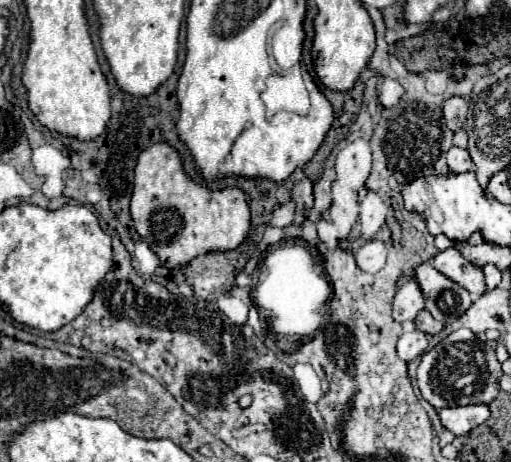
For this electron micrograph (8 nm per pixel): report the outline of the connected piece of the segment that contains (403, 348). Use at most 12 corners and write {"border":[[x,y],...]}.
{"border":[[407,332],[397,342],[403,362],[419,358],[427,350],[427,336]]}

